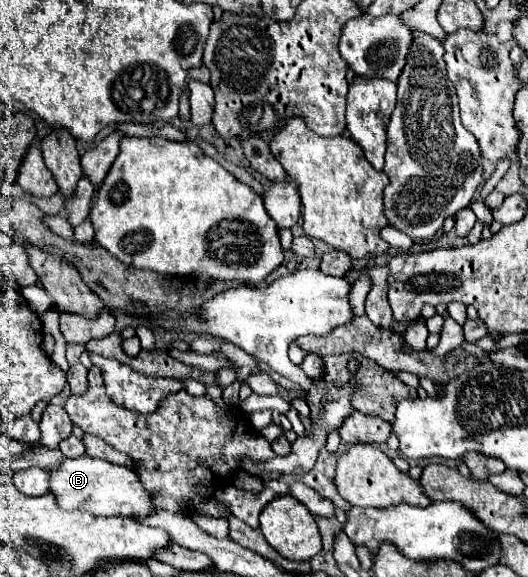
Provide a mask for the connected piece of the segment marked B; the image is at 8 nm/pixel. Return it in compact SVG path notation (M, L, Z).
M81 455L75 459L63 459L57 467L49 469L49 493L55 495L55 501L61 509L67 511L87 511L93 515L123 515L123 517L145 517L155 511L149 501L149 493L143 489L137 473L125 465L113 465L103 459L93 459L89 455Z

